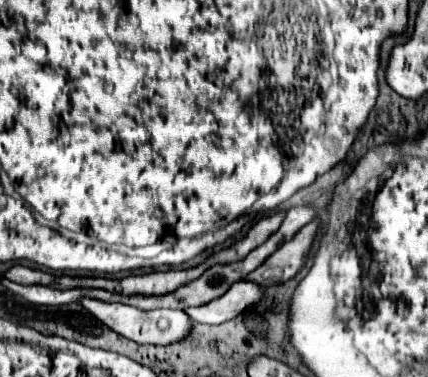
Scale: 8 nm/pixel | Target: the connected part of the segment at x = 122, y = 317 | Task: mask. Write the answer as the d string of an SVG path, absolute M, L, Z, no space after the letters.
M79 298L77 300L83 308L87 308L97 320L101 320L105 326L109 326L111 330L115 330L117 334L135 340L139 344L169 344L169 342L177 342L181 340L187 332L189 326L193 326L193 322L187 318L187 314L183 314L183 310L171 310L171 308L159 308L159 310L139 310L127 304L111 304L111 302L101 302L95 298Z

